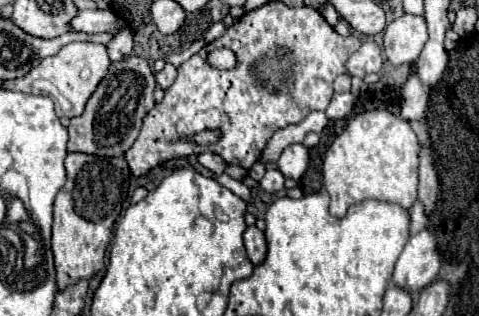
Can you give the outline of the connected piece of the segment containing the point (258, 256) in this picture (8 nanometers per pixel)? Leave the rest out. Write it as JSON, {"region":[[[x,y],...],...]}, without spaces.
{"region":[[[251,225],[251,227],[245,229],[243,239],[245,239],[245,249],[247,249],[247,255],[249,255],[251,263],[259,265],[265,259],[265,255],[267,255],[265,235],[255,225]]]}

